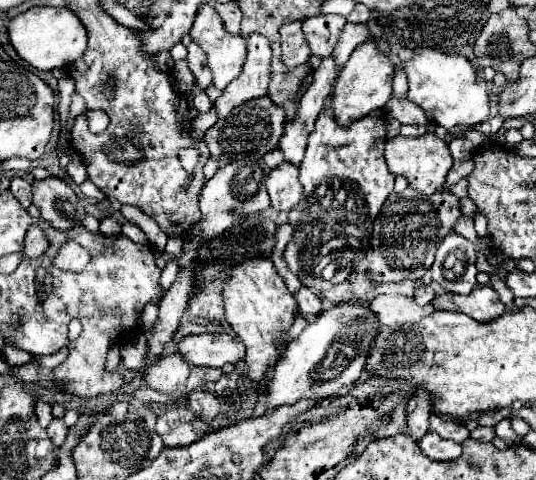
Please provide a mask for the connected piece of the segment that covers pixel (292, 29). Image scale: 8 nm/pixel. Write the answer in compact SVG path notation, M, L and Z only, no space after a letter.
M289 22L285 24L281 30L281 60L287 68L295 68L299 64L305 64L311 56L309 52L309 46L303 38L303 32L301 32L301 22Z

